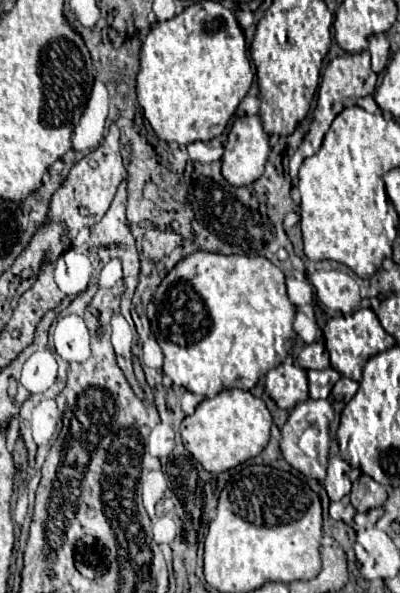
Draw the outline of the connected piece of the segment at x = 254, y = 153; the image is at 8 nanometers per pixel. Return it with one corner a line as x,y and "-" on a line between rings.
241,116
233,122
223,154
223,176
233,186
253,184
269,158
269,136
263,130
261,116

